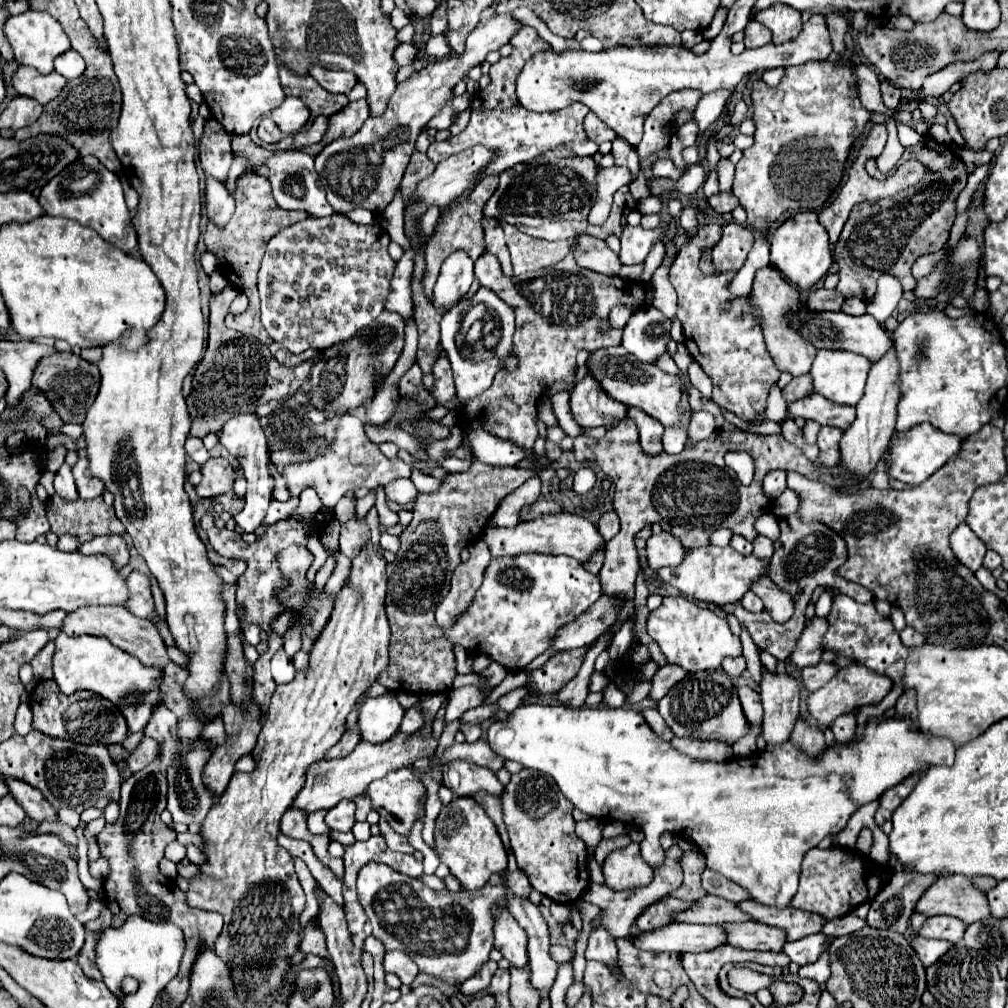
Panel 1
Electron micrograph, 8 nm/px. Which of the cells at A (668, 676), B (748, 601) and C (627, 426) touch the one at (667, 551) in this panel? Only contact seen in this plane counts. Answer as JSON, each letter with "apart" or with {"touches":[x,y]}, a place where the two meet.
{"A":"apart","B":"apart","C":{"touches":[676,538]}}

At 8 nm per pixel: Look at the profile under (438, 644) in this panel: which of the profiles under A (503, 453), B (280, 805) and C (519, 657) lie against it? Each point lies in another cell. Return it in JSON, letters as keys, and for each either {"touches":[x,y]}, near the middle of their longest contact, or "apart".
{"A":{"touches":[493,465]},"B":{"touches":[388,624]},"C":{"touches":[448,638]}}

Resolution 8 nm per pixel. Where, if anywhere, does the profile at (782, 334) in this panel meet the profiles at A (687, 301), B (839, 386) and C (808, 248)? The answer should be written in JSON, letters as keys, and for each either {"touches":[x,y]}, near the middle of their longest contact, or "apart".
{"A":{"touches":[763,334]},"B":{"touches":[813,360]},"C":{"touches":[784,277]}}

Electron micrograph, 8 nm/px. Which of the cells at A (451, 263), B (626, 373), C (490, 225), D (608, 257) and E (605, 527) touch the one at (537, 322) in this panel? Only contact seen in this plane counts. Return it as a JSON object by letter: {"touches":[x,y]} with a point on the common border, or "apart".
{"A":{"touches":[473,269]},"B":{"touches":[604,347]},"C":{"touches":[500,264]},"D":{"touches":[590,269]},"E":"apart"}

